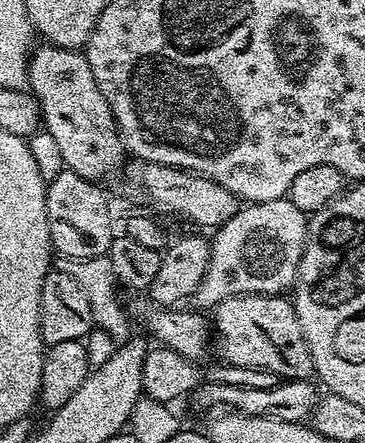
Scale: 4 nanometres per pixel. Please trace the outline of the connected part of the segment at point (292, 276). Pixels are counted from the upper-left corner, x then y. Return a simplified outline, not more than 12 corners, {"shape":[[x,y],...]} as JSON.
{"shape":[[239,207],[213,233],[193,307],[280,296],[298,278],[307,213]]}

